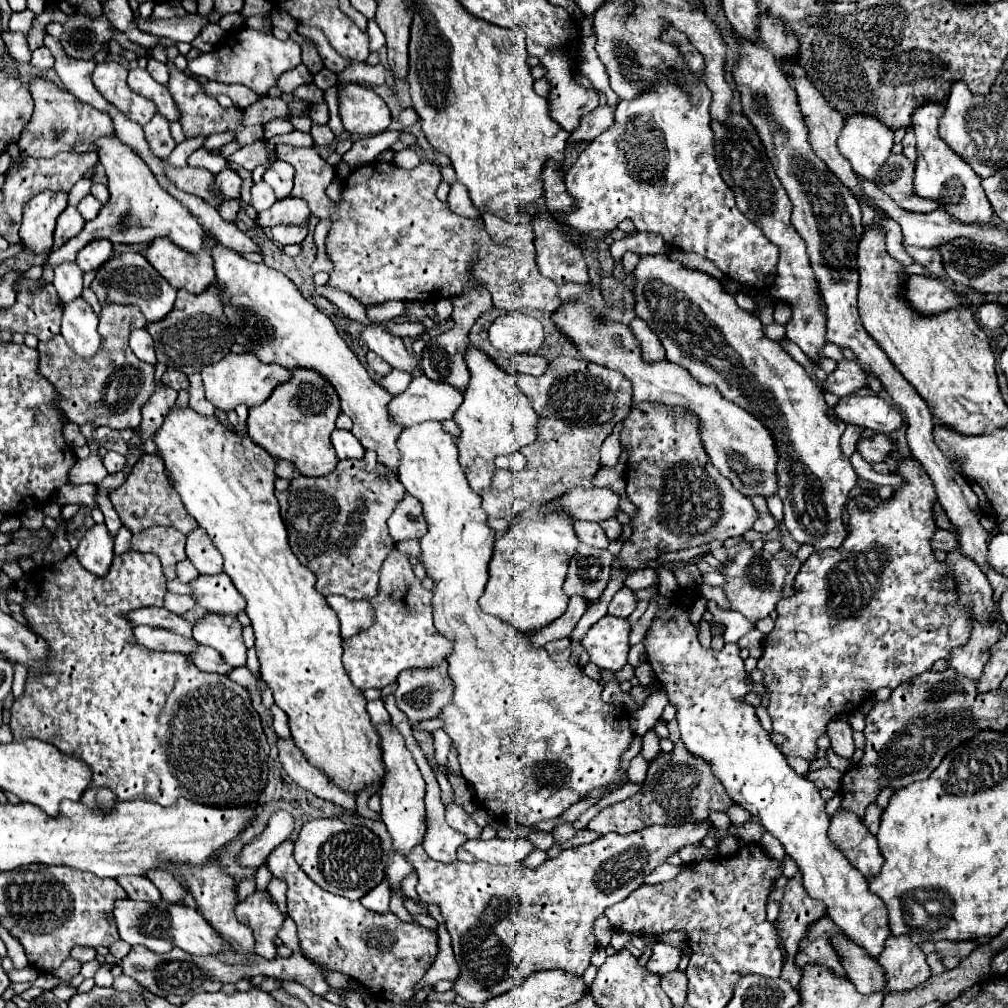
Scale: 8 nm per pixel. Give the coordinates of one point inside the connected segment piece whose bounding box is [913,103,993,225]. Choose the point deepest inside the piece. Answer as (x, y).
(940, 175)

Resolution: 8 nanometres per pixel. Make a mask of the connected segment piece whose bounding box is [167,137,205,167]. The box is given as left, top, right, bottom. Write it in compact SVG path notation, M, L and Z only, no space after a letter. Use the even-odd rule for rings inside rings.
M205 137L185 139L183 143L179 143L179 145L173 149L173 153L171 153L167 159L171 159L171 163L175 163L175 167L185 167L185 165L187 165L187 157L189 157L193 151L199 149L201 139L205 139Z

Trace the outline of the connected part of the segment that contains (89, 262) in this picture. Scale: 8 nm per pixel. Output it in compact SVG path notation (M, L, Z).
M107 239L91 241L77 253L77 265L81 271L97 271L109 257L111 257L113 245Z

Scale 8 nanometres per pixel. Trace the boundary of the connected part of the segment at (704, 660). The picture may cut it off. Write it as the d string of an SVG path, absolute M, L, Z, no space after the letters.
M691 593L675 597L665 605L665 611L651 621L643 637L647 661L653 669L657 667L657 681L665 685L667 699L677 709L685 747L707 759L731 799L751 815L757 815L761 825L783 843L785 853L797 861L803 873L805 889L813 899L827 905L827 915L843 929L847 939L877 957L883 951L885 939L891 935L885 903L869 891L867 879L829 841L829 817L819 789L787 765L783 753L771 743L771 735L761 727L755 707L745 703L753 679L739 655L741 647L727 643L721 651L705 649L699 643L697 625L689 619L693 603L695 597L691 597Z

